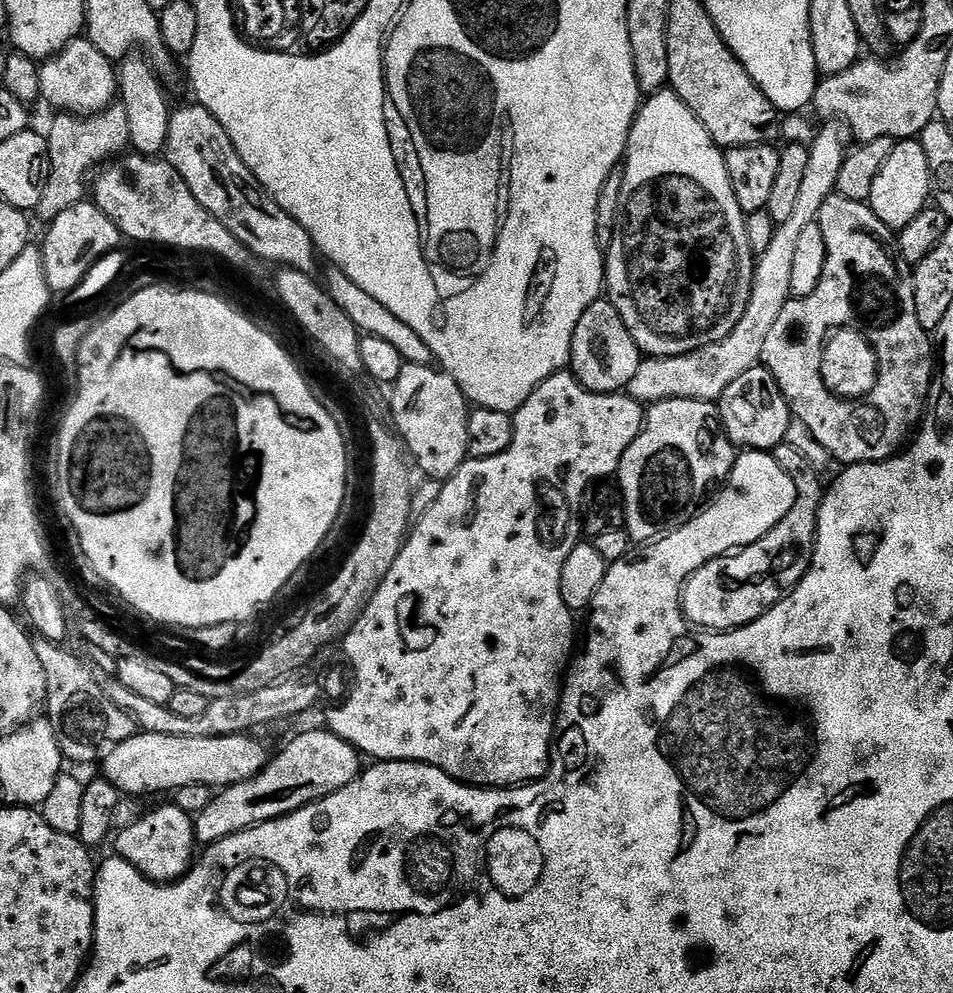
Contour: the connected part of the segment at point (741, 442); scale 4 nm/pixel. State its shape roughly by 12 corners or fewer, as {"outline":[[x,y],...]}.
{"outline":[[757,366],[718,407],[737,449],[771,453],[794,417],[774,374]]}

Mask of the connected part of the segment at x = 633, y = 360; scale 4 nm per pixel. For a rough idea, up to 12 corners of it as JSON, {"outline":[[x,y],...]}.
{"outline":[[595,300],[574,330],[572,375],[620,394],[641,350],[612,301]]}

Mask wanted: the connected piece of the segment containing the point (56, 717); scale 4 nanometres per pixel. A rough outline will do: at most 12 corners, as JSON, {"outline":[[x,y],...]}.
{"outline":[[36,636],[46,719],[65,761],[136,735],[92,668]]}

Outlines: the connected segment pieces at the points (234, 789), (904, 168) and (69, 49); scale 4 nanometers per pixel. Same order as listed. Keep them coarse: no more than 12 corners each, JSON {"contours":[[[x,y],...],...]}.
{"contours":[[[333,732],[294,737],[194,817],[197,845],[289,816],[360,775]],[[897,142],[867,203],[885,226],[910,226],[932,199],[926,150]],[[87,38],[40,64],[43,103],[93,116],[121,95],[117,65]]]}

